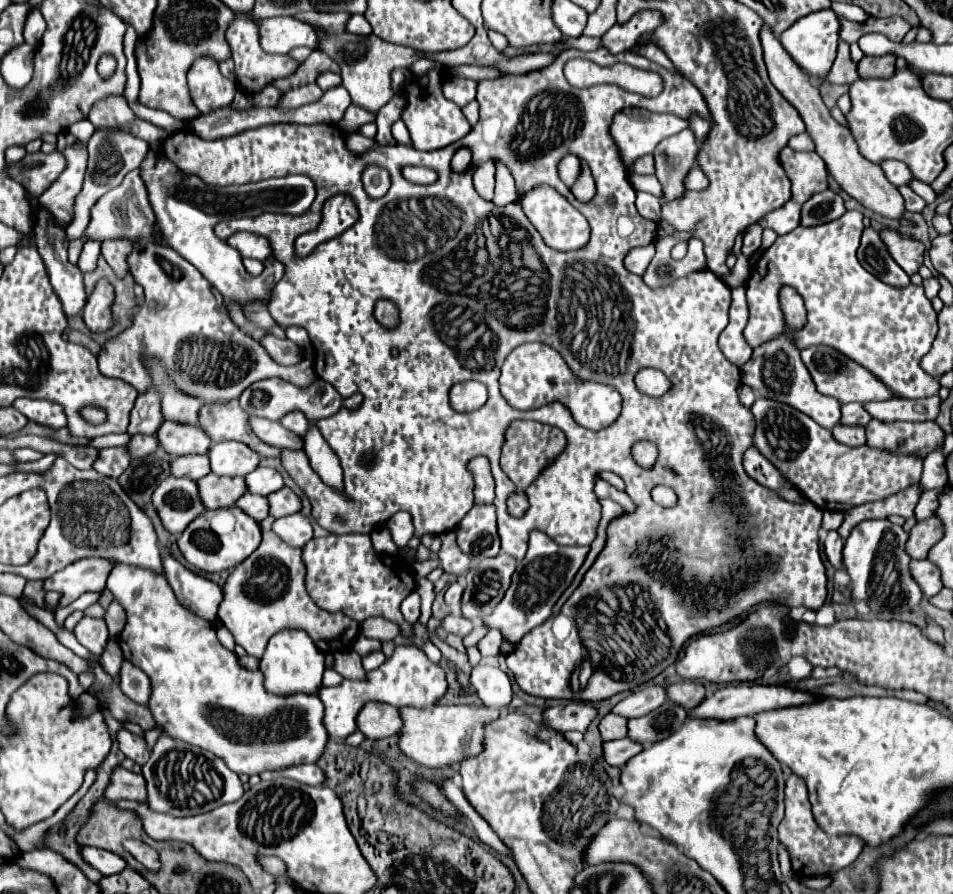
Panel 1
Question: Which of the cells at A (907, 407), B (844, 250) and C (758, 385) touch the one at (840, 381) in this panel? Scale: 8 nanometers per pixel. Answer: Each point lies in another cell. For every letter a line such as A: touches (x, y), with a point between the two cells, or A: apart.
A: touches (878, 400)
B: touches (854, 361)
C: touches (815, 383)

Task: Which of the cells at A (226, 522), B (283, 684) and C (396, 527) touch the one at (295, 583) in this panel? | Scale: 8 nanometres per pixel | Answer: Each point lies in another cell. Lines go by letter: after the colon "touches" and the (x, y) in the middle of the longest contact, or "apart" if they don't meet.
A: touches (253, 551)
B: touches (296, 627)
C: apart

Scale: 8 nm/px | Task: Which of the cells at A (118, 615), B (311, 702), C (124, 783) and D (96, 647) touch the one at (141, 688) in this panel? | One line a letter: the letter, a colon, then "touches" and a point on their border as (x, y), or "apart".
A: apart
B: touches (144, 673)
C: apart
D: apart

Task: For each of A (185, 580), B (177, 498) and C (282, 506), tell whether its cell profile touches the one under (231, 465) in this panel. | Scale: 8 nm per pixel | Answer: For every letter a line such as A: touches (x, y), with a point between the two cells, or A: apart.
A: apart
B: apart
C: apart

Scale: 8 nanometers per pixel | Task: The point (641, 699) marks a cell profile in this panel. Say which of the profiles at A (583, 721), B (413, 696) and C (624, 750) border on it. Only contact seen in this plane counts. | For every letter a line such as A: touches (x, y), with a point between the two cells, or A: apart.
A: apart
B: apart
C: apart

